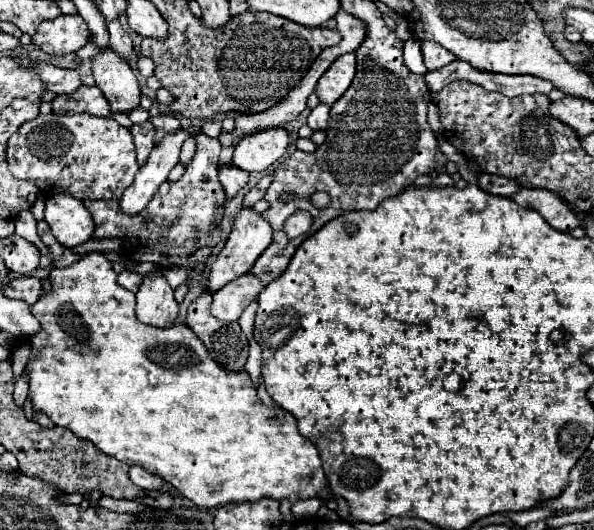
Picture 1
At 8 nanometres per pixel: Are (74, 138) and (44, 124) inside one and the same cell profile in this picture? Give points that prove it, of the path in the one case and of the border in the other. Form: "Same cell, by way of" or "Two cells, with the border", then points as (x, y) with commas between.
Same cell, by way of (59, 132)

